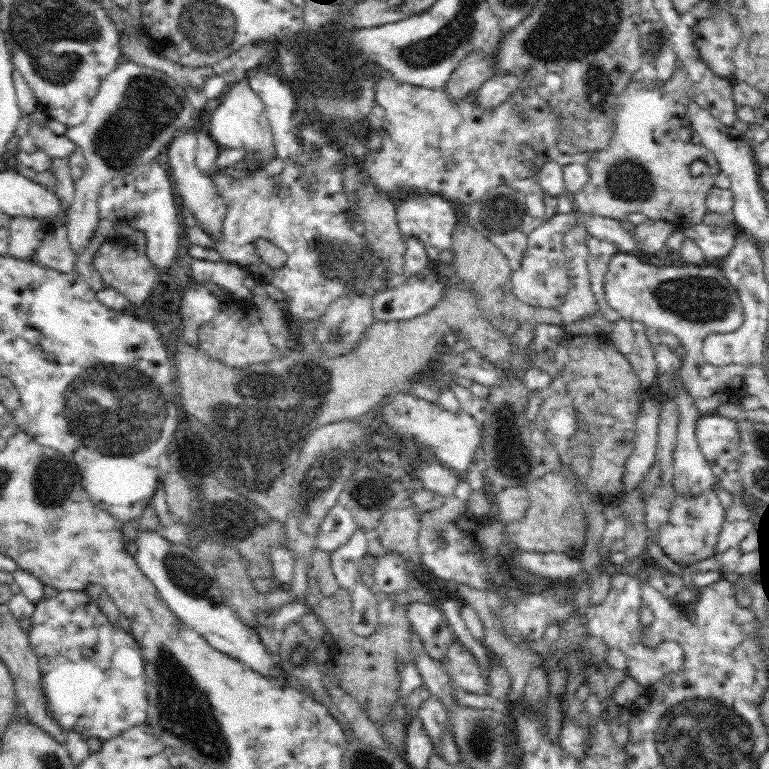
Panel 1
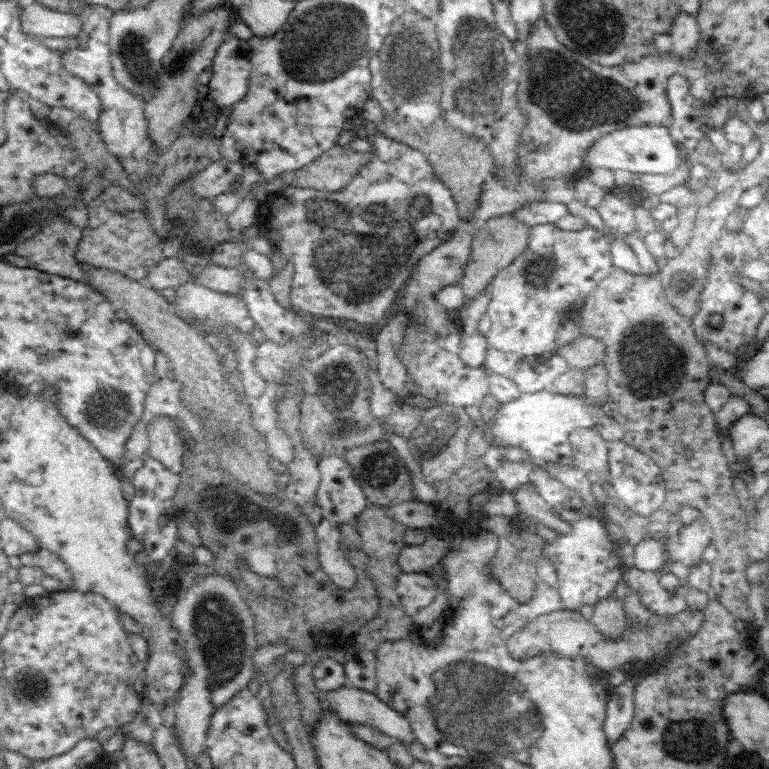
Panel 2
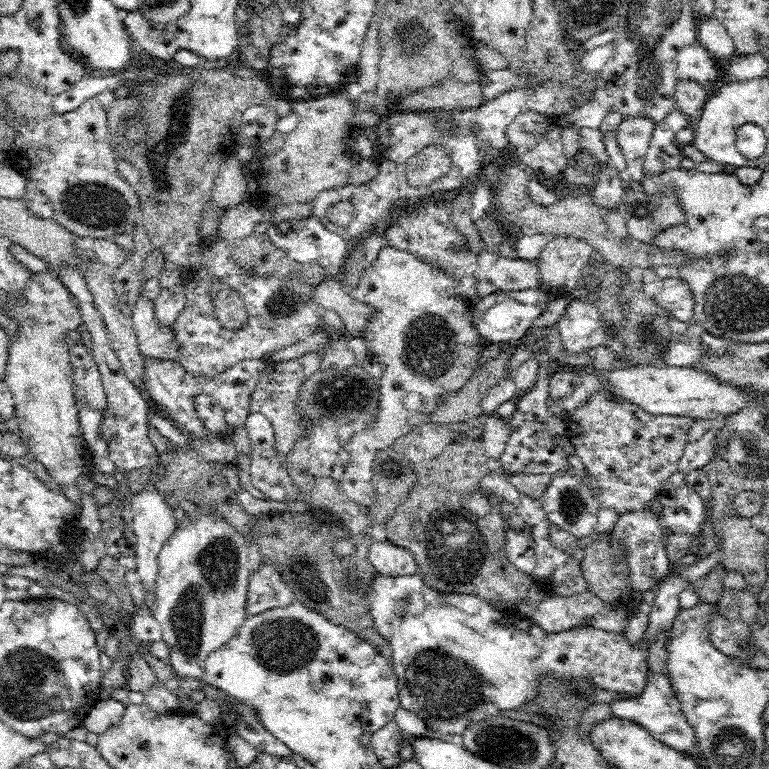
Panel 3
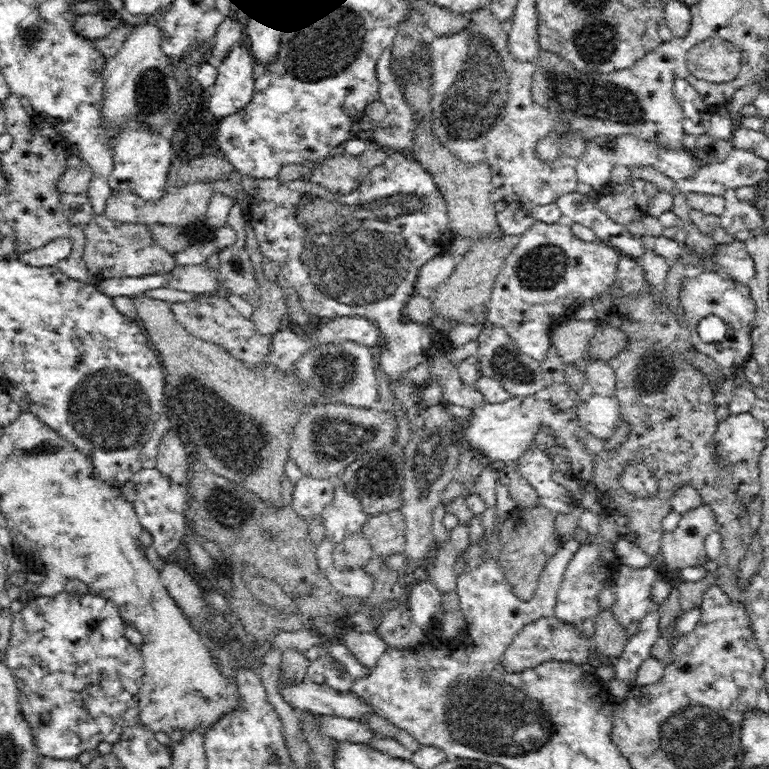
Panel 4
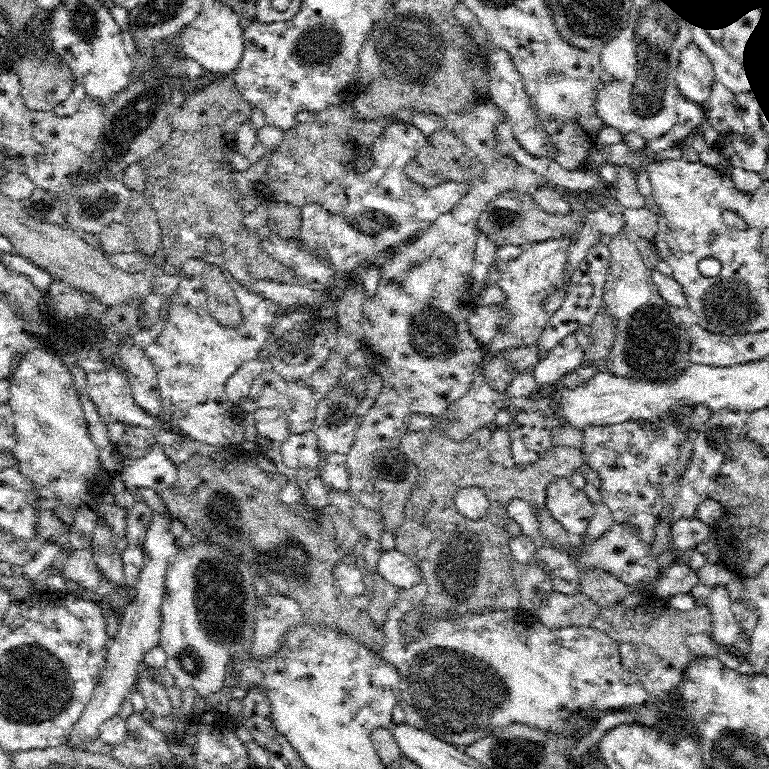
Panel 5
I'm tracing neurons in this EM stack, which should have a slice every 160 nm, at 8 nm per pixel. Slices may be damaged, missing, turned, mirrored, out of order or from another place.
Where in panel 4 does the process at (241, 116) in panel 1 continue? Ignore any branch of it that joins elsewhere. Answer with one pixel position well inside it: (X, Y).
(232, 91)

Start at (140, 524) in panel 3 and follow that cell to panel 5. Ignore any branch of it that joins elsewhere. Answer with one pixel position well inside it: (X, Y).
(140, 630)

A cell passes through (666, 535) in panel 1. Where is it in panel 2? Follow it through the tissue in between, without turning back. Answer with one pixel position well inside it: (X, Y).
(687, 548)

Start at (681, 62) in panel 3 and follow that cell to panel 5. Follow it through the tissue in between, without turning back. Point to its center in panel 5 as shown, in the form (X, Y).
(723, 116)

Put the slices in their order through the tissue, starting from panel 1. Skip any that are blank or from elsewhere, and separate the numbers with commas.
1, 4, 2, 5, 3

